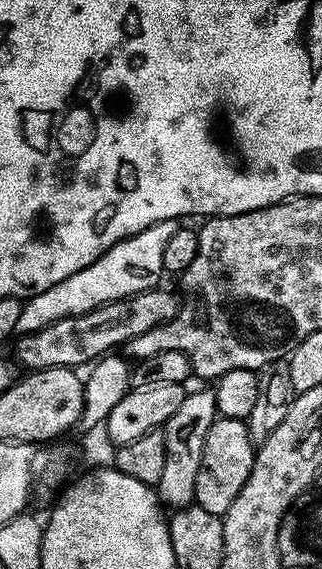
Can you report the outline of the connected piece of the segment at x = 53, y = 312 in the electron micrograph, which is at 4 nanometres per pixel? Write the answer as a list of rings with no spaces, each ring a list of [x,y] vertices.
[[[165,220],[159,224],[148,226],[148,230],[140,230],[134,236],[129,236],[127,240],[116,240],[107,252],[100,254],[100,258],[96,258],[96,262],[92,262],[92,266],[84,266],[84,270],[72,274],[72,278],[64,278],[64,282],[56,282],[56,286],[29,297],[23,303],[20,322],[16,322],[16,333],[35,332],[44,326],[52,326],[52,322],[60,322],[60,318],[88,314],[88,310],[96,310],[101,304],[107,304],[113,300],[123,300],[126,296],[134,296],[138,292],[147,292],[149,288],[155,287],[161,281],[158,279],[163,279],[164,276],[162,270],[164,246],[168,243],[168,238],[172,238],[172,234],[176,234],[179,226],[178,220]]]

